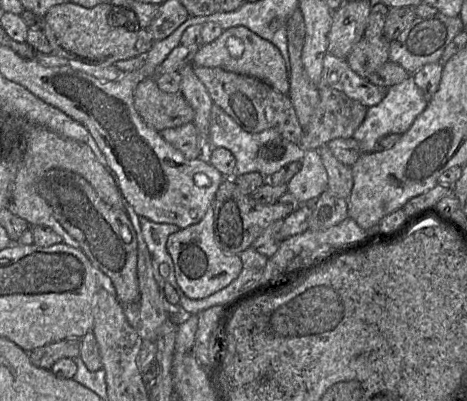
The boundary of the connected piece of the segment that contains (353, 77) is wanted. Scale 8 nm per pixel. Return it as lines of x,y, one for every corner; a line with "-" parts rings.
328,52
323,59
321,83
318,87
341,91
366,107
380,103
388,88
371,83
367,78
354,72
346,59
338,58

